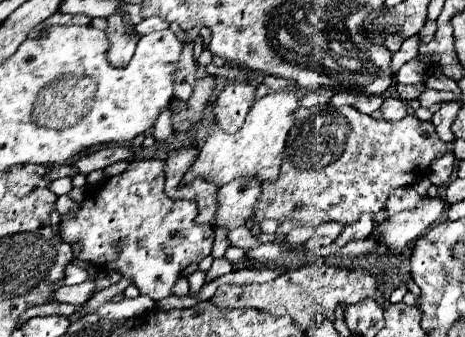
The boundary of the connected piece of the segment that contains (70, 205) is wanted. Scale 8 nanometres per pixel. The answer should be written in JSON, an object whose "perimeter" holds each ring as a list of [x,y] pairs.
{"perimeter":[[[64,195],[58,198],[58,202],[56,202],[55,206],[60,216],[64,218],[66,214],[76,211],[80,206],[80,202],[75,202],[68,195]]]}

